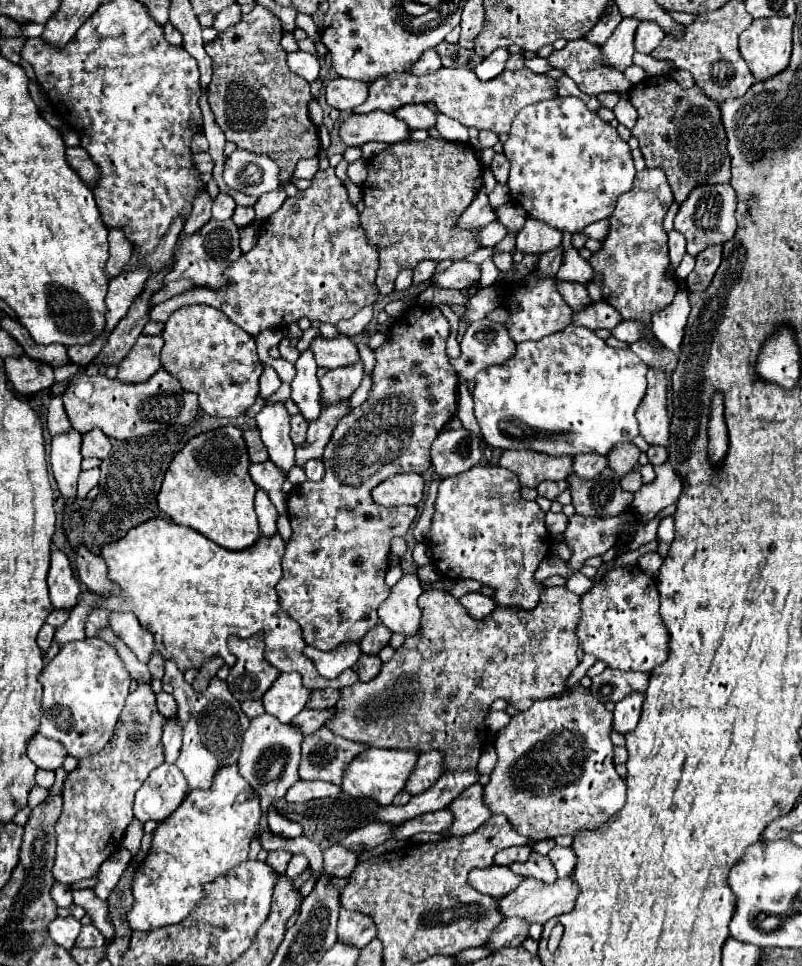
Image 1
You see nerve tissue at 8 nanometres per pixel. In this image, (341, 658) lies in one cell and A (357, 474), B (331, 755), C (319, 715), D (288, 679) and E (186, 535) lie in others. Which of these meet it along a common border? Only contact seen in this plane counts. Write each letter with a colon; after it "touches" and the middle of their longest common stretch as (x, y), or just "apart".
A: touches (337, 646)
B: apart
C: apart
D: apart
E: touches (318, 671)

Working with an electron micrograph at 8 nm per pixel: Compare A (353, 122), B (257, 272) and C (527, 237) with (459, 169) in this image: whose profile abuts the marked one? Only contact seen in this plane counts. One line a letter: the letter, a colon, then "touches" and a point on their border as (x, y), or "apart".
A: touches (400, 142)
B: touches (377, 252)
C: apart

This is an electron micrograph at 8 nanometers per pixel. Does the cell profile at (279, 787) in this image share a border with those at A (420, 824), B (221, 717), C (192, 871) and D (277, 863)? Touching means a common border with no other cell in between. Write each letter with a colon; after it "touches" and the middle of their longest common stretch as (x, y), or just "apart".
A: apart
B: touches (242, 741)
C: touches (250, 784)
D: apart

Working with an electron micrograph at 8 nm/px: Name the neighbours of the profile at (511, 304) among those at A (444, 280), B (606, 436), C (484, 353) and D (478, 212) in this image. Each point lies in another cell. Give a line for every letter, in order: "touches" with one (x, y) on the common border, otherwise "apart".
A: apart
B: touches (546, 335)
C: touches (509, 334)
D: apart

